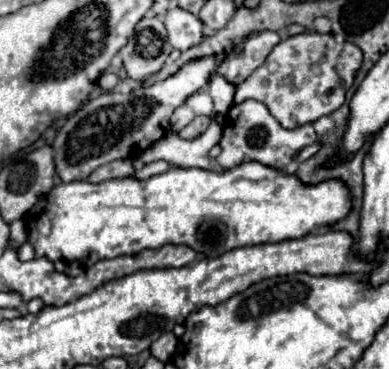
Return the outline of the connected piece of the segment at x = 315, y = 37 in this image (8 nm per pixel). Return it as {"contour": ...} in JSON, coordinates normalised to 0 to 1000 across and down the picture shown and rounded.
{"contour":[[[763,92],[722,108],[686,163],[609,233],[604,282],[640,266],[676,276],[728,347],[799,336],[825,314],[851,309],[887,276],[887,249],[907,228],[933,141],[902,114],[861,114],[851,92]]]}

